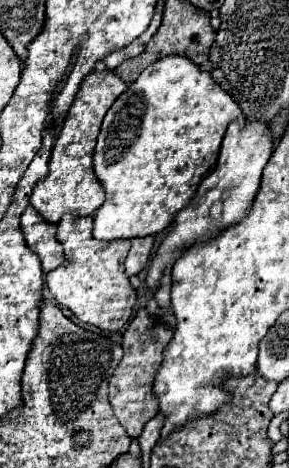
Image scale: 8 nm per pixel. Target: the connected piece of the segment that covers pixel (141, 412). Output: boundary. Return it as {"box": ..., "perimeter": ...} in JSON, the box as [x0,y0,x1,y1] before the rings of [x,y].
{"box":[109,309,171,439],"perimeter":[[[141,309],[129,327],[123,333],[123,359],[115,373],[109,379],[109,403],[115,411],[115,417],[121,421],[125,431],[137,439],[145,427],[145,423],[157,415],[157,403],[153,395],[153,381],[163,363],[163,351],[171,341],[171,329],[167,329],[159,319],[149,317],[145,309]]]}

